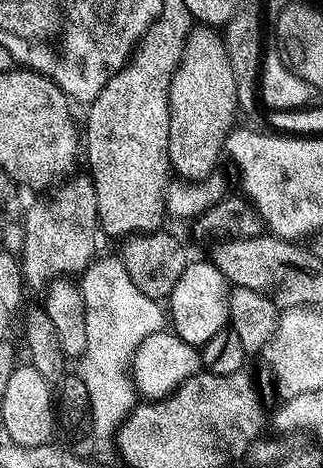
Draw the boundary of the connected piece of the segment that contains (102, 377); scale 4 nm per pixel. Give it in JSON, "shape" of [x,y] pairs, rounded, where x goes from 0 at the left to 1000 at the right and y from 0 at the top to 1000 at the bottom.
{"shape":[[[368,547],[297,549],[257,579],[241,607],[263,641],[266,733],[263,752],[238,769],[238,797],[276,838],[276,927],[344,940],[424,865],[421,827],[399,801],[412,767],[455,720],[508,703],[511,662],[412,607]]]}

